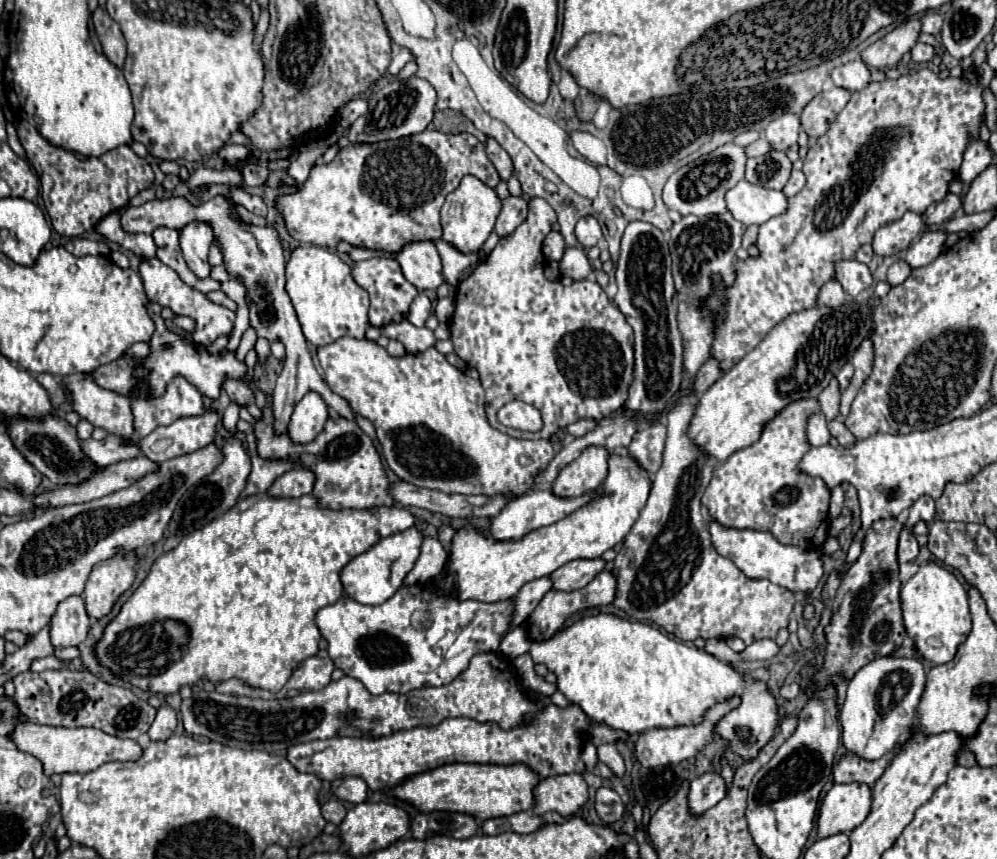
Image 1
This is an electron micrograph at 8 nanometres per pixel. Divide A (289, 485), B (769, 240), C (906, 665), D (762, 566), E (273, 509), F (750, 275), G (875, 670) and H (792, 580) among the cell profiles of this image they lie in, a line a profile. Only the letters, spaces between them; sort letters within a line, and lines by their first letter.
A
B F
C G
D H
E

